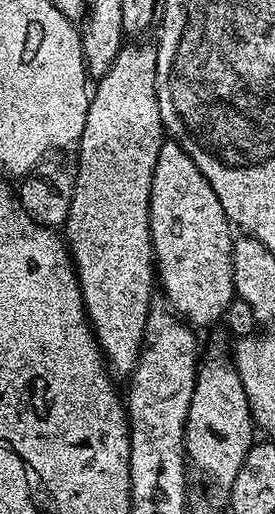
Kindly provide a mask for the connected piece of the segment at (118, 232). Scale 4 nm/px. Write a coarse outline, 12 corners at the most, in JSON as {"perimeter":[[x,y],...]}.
{"perimeter":[[156,45],[94,85],[65,225],[110,367],[139,363],[165,139]]}

